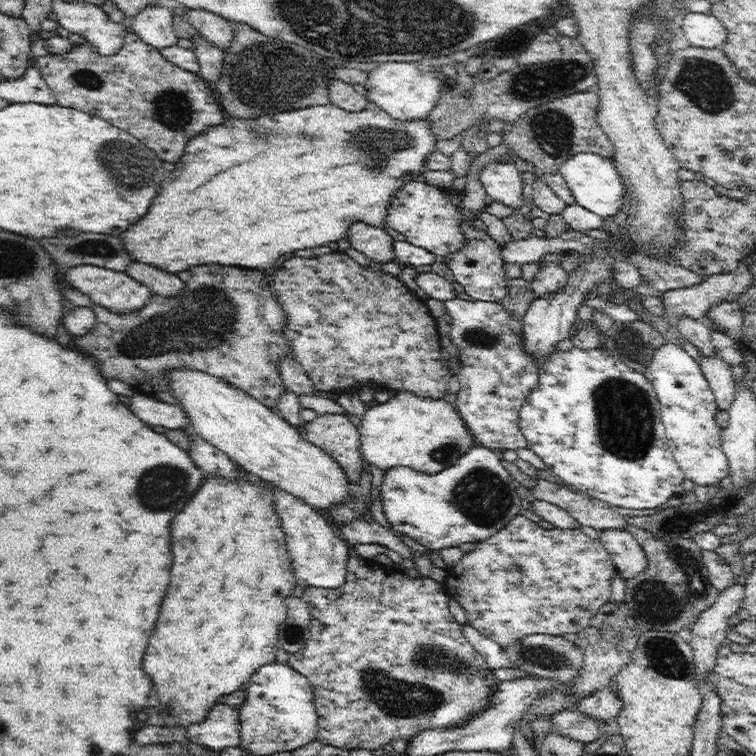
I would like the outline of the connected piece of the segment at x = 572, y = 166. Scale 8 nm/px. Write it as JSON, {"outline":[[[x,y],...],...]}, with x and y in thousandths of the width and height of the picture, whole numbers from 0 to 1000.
{"outline":[[[783,201],[765,202],[741,218],[739,229],[747,235],[762,267],[798,290],[812,286],[828,270],[827,246],[811,209]]]}

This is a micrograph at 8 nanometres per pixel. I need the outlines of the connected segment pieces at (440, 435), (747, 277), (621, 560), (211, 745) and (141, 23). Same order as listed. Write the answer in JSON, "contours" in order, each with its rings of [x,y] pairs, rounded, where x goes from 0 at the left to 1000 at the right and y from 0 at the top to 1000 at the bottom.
{"contours":[[[[526,517],[513,532],[487,541],[474,565],[481,611],[508,623],[532,616],[579,626],[602,615],[624,589],[632,587],[603,540],[586,528],[553,525],[540,517]]],[[[979,351],[974,357],[964,361],[947,361],[933,366],[926,376],[910,378],[907,381],[894,381],[878,386],[873,393],[880,407],[880,415],[874,425],[885,421],[896,421],[898,425],[905,419],[914,422],[931,423],[935,413],[944,405],[952,402],[955,397],[968,397],[979,388],[984,386],[995,376],[995,358],[989,357],[989,351]]],[[[802,700],[792,714],[807,731],[817,759],[825,766],[840,763],[856,749],[856,738],[843,712],[825,700]]],[[[295,929],[284,931],[270,952],[249,960],[246,975],[278,993],[291,995],[299,988],[315,987],[317,956],[313,955],[313,938]]],[[[206,4],[183,15],[172,33],[193,58],[213,65],[233,60],[235,50],[229,38],[229,22],[228,15]]]]}

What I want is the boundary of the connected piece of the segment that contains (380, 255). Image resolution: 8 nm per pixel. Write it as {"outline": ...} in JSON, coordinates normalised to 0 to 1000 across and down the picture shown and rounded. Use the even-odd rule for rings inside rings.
{"outline":[[[471,294],[459,310],[466,328],[476,332],[487,344],[504,349],[524,345],[521,316],[505,300]]]}

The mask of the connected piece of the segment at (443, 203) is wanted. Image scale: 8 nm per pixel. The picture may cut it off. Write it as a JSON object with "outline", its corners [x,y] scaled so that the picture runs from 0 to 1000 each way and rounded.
{"outline":[[[540,241],[519,259],[519,270],[513,270],[509,284],[509,296],[534,310],[542,323],[587,340],[593,335],[607,332],[615,324],[608,288],[611,280],[587,259],[582,247],[560,241]]]}

